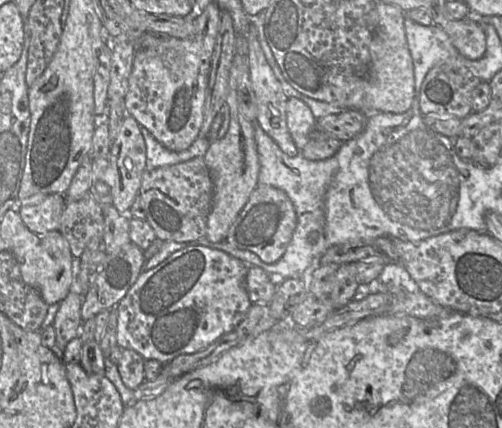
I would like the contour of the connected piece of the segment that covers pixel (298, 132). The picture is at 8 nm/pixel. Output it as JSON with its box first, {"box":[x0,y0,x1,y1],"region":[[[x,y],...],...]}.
{"box":[286,97,317,151],"region":[[[289,97],[286,111],[287,128],[296,148],[300,151],[308,143],[309,135],[316,128],[317,119],[302,100]]]}

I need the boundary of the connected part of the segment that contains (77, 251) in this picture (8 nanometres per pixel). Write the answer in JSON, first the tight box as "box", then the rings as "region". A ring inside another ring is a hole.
{"box":[59,194,104,259],"region":[[[91,194],[70,200],[65,197],[65,206],[60,219],[59,232],[69,242],[72,255],[80,259],[87,249],[103,249],[104,217],[102,207]]]}

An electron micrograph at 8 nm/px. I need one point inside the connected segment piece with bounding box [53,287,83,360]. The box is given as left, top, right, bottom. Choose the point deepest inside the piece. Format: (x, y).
(67, 321)

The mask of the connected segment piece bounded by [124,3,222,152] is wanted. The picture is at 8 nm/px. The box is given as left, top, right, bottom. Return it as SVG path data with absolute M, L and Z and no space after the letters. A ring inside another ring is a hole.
M217 3L194 12L196 34L190 38L160 36L157 55L135 53L124 98L126 113L146 127L166 148L175 152L189 149L199 136L204 115L211 57L221 24L222 9Z

